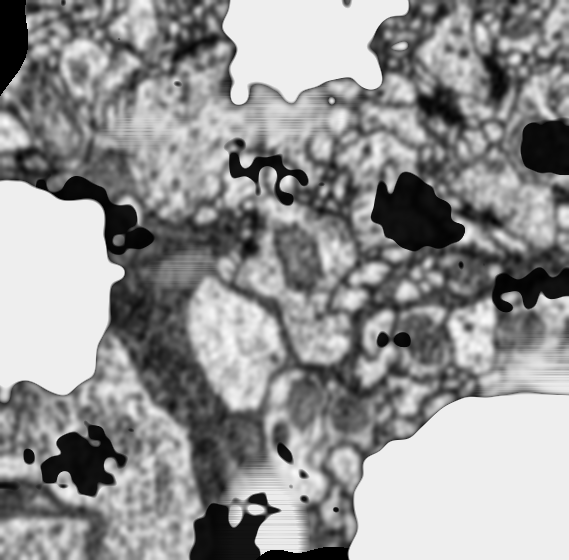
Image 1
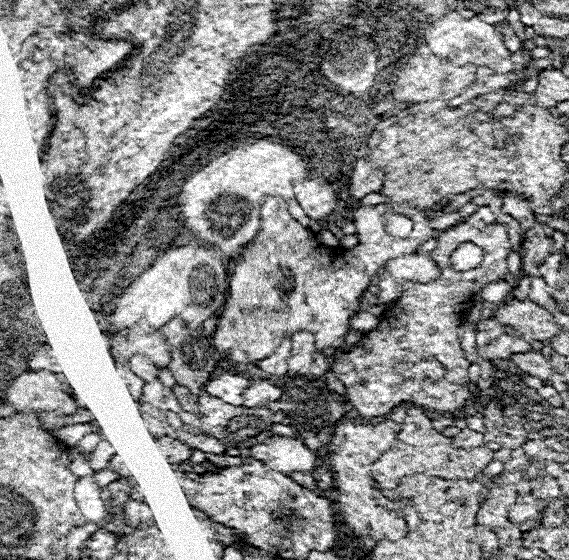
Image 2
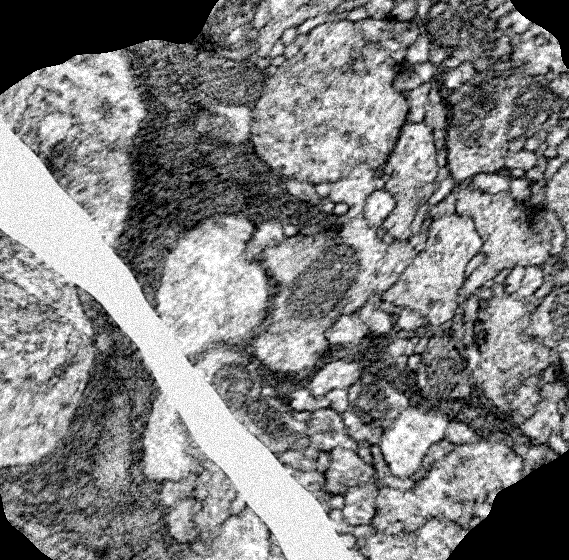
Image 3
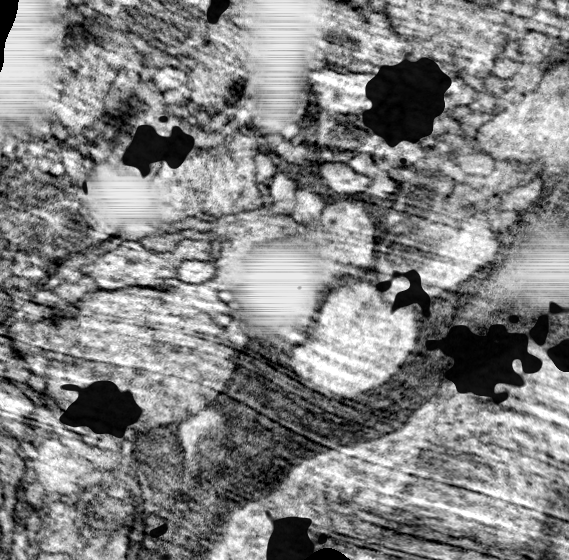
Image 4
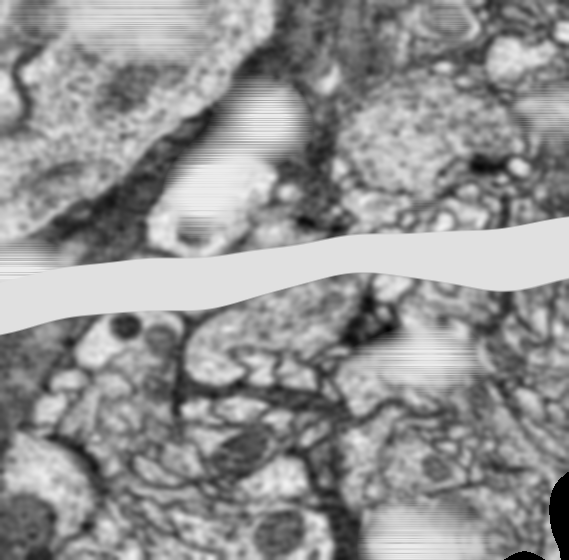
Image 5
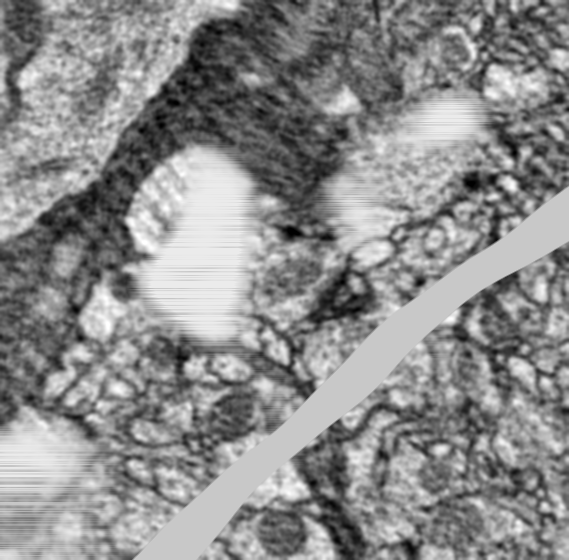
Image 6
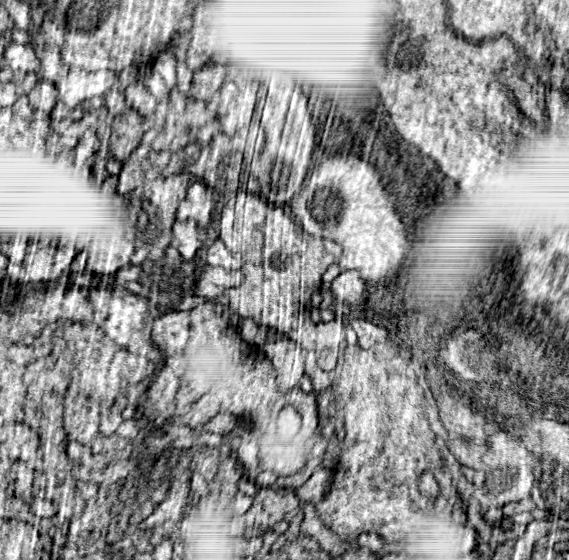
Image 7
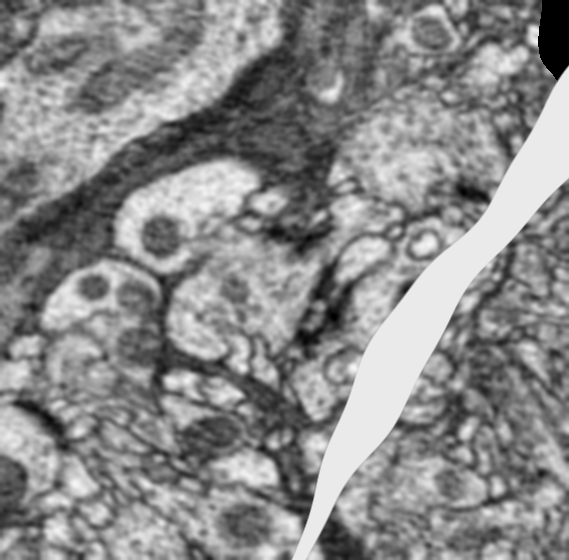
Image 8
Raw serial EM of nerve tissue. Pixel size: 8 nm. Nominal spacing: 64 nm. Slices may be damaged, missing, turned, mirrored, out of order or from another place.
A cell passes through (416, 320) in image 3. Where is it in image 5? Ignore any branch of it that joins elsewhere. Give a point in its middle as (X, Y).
(327, 391)

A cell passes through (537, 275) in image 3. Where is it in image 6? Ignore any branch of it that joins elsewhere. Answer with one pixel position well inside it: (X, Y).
(458, 464)

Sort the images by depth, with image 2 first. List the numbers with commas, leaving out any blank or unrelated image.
2, 7, 8, 5, 6, 1, 4, 3

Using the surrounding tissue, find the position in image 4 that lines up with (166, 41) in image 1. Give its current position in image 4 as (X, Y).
(15, 381)

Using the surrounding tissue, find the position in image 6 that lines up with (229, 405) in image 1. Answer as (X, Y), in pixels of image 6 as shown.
(128, 216)

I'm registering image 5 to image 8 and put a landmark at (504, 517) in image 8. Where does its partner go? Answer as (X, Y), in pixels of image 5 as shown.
(480, 499)

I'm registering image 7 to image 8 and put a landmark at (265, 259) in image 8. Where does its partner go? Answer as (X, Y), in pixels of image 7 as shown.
(300, 286)

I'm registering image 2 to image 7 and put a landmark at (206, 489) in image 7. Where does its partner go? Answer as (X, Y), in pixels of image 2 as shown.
(527, 334)

